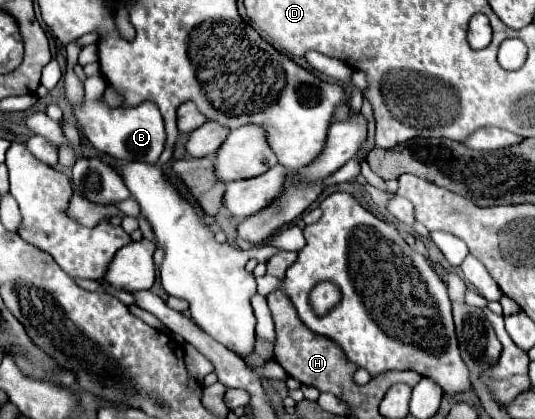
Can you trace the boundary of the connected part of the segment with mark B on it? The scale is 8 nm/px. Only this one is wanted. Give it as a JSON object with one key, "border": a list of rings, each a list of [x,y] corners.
{"border":[[[88,77],[84,81],[84,101],[72,107],[80,133],[88,141],[92,141],[98,151],[104,151],[110,157],[156,163],[166,143],[164,119],[158,107],[150,101],[144,101],[136,107],[108,107],[102,99],[104,87],[106,87],[104,77]]]}

